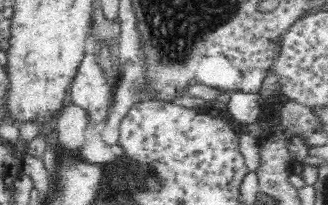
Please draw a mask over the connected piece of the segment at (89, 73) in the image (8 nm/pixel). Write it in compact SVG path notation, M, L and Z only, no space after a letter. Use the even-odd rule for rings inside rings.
M86 54L82 58L74 81L71 82L68 98L88 110L91 123L98 125L106 121L113 95L95 56Z

